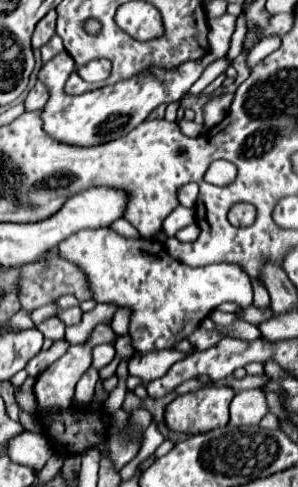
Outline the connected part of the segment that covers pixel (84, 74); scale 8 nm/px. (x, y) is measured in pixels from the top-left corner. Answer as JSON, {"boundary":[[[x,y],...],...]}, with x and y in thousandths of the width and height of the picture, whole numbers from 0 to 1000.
{"boundary":[[[305,123],[299,131],[285,131],[279,140],[265,140],[265,156],[285,164],[285,168],[339,168],[366,156],[372,148],[372,131],[366,123]]]}

